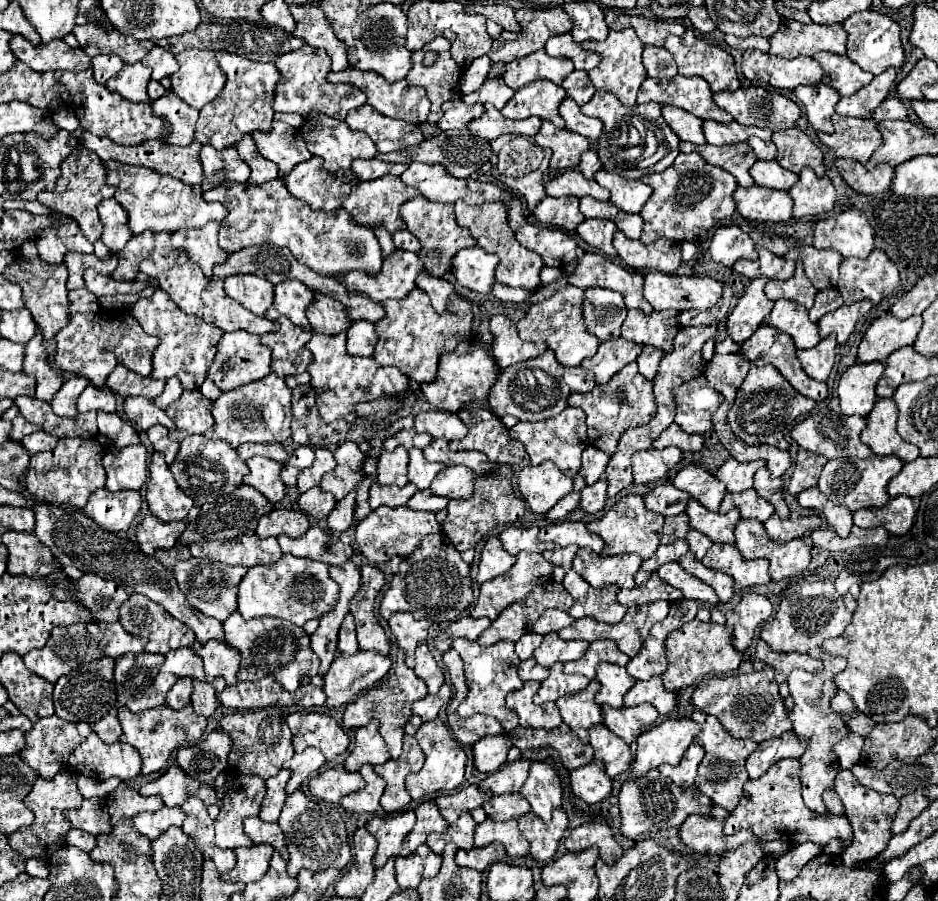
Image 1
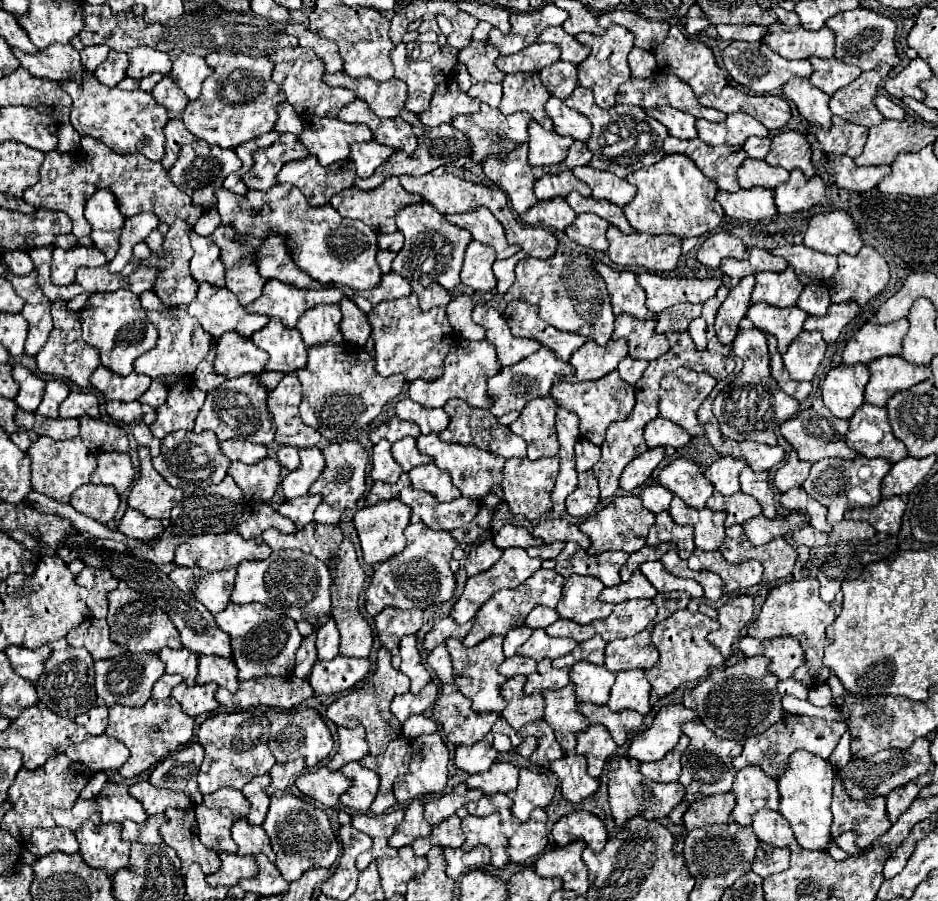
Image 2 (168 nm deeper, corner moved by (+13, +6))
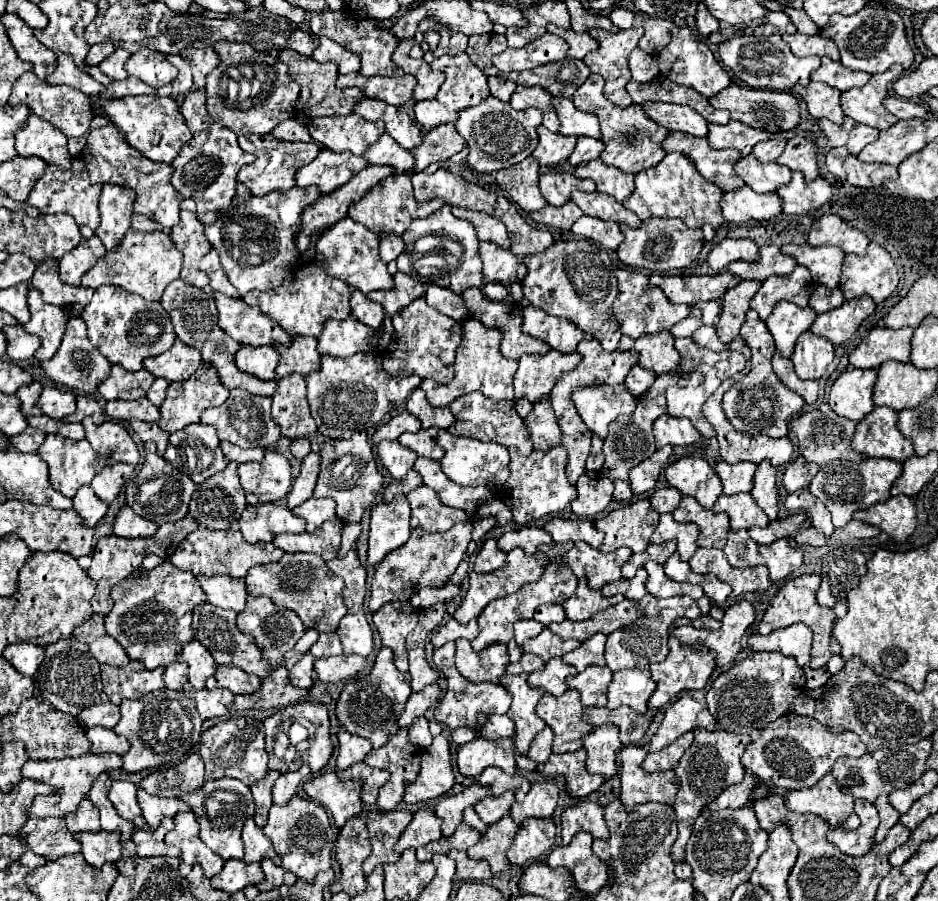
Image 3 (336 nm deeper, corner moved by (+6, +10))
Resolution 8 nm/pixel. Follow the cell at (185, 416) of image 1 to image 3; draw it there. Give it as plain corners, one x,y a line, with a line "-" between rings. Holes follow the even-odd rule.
202,364
194,374
192,378
184,380
184,382
172,382
168,386
168,394
166,394
166,400
162,402
160,406
160,420
158,420
158,426
164,430
164,432
176,432
176,430
182,430
186,428
188,424
196,424
200,422
200,414
206,410
206,408
212,408
212,406
220,406
224,404
228,398
228,388
224,388
216,376
216,370
210,366
210,364

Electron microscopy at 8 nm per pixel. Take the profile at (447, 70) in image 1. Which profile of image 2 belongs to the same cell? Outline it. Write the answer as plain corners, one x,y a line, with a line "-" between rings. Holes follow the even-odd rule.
401,42
391,50
391,62
395,68
395,78
407,84
409,98
405,100
405,108
411,112
423,112
425,108
429,108
429,100
435,86
443,82
457,66
457,50
447,44
441,46
425,62
409,62
405,58
405,44

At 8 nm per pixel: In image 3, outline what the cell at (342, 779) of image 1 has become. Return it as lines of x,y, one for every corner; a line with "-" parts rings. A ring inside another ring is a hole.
336,770
320,774
304,782
304,792
310,800
322,804
334,818
334,824
342,828
348,818
362,812
360,780
340,780

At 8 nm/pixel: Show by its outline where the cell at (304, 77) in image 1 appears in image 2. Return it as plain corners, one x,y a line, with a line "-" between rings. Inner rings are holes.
281,48
269,56
269,60
275,64
273,70
273,82
281,84
283,92
287,94
287,102
295,108
299,116
327,116
337,118
339,110
353,102
357,96
353,90
347,88
331,88
323,82
325,76
325,64
311,52
309,48

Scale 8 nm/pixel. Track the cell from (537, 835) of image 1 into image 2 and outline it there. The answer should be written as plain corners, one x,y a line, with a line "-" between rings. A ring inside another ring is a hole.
543,808
531,812
527,822
519,822
517,818
509,816
501,824
503,834
509,840
509,860
513,864
523,864
527,858
543,854
549,844
547,838
547,814

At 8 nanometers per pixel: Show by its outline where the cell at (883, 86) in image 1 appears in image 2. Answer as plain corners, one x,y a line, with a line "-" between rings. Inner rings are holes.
879,64
875,70
863,72
853,84
837,90
831,96
831,112
847,122
861,124
867,128
883,122
883,116
877,112
873,98
877,96
879,84
889,76
889,72
889,64

